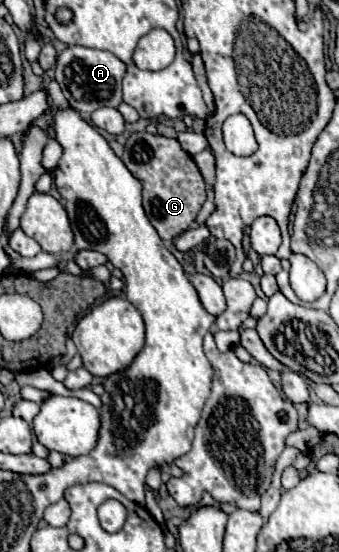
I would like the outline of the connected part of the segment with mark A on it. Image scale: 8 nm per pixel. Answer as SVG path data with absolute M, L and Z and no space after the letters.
M66 47L56 61L56 81L74 109L84 117L100 107L118 107L122 103L122 77L126 65L108 51L88 47Z

